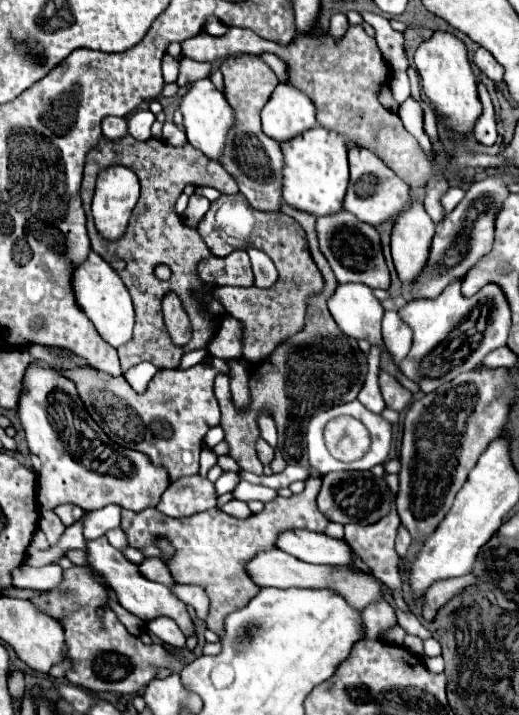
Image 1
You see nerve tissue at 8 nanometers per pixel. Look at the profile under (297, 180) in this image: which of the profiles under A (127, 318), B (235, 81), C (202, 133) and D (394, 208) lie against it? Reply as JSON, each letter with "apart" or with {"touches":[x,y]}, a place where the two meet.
{"A":"apart","B":{"touches":[282,173]},"C":"apart","D":{"touches":[348,176]}}

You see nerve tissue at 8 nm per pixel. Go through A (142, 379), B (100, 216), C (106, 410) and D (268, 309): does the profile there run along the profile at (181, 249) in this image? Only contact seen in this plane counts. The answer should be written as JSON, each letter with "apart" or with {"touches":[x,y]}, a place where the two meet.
{"A":{"touches":[141,362]},"B":{"touches":[133,208]},"C":{"touches":[169,369]},"D":{"touches":[205,242]}}

